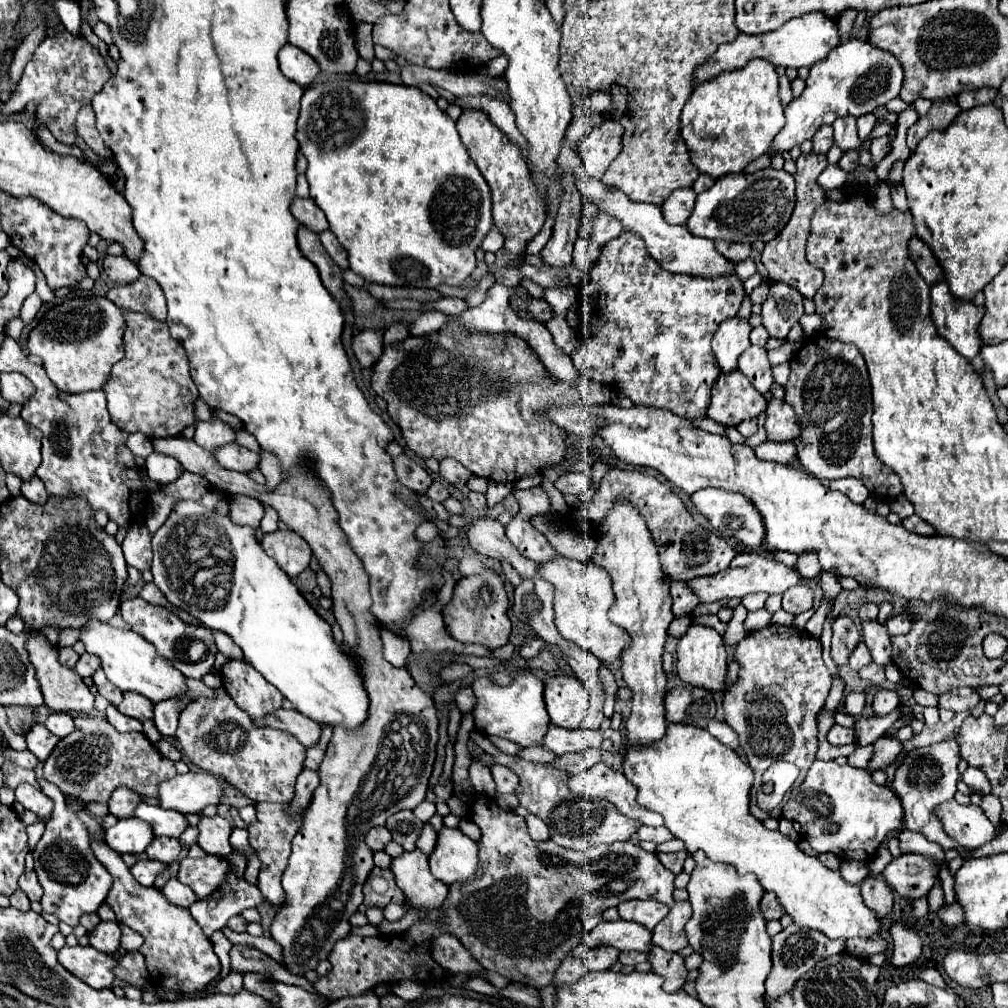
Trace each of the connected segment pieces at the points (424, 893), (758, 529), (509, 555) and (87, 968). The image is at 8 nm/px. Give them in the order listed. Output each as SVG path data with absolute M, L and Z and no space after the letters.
M421 849L403 851L401 857L391 861L391 871L395 875L397 887L421 909L439 909L449 893L443 881L437 881L427 865L427 855Z
M701 489L701 491L693 493L691 499L693 499L693 505L697 507L697 511L709 519L711 527L721 537L735 537L743 545L751 545L751 547L763 545L763 533L765 533L763 517L759 517L759 511L755 509L755 505L751 505L751 501L747 501L747 497L725 491L725 489Z
M477 517L465 533L467 543L473 551L487 555L497 561L509 561L521 577L535 577L537 575L537 563L525 559L513 545L507 541L505 527L499 525L491 517Z
M61 947L57 951L59 963L75 977L85 981L93 989L105 989L113 987L113 967L115 967L115 957L107 953L99 953L93 947Z

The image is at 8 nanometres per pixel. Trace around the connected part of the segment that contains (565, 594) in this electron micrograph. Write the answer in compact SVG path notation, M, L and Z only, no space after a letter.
M557 555L551 561L539 563L539 575L545 581L549 581L555 589L553 609L559 633L565 639L577 643L579 647L591 651L605 663L617 661L623 647L629 643L629 635L607 619L607 611L615 601L611 591L611 577L607 577L607 571L599 569L593 563L581 563L577 559L567 559Z

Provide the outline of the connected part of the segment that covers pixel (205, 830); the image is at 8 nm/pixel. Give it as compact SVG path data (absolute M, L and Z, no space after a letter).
M219 815L215 817L201 817L199 821L199 845L217 857L227 857L231 853L229 835L231 823Z

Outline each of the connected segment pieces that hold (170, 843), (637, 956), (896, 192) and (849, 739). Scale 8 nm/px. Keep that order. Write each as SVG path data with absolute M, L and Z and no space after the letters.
M155 837L145 853L149 855L149 859L163 861L163 863L175 863L179 859L179 851L181 851L179 839L175 839L175 837Z
M627 951L627 953L621 953L619 955L619 963L621 965L637 965L637 963L643 963L647 957L639 951Z
M893 183L891 185L891 201L899 211L909 211L907 207L907 197L905 197L905 189L901 183Z
M833 725L827 733L827 741L831 745L849 745L849 743L853 743L853 739L855 739L853 729L847 729L841 725Z

